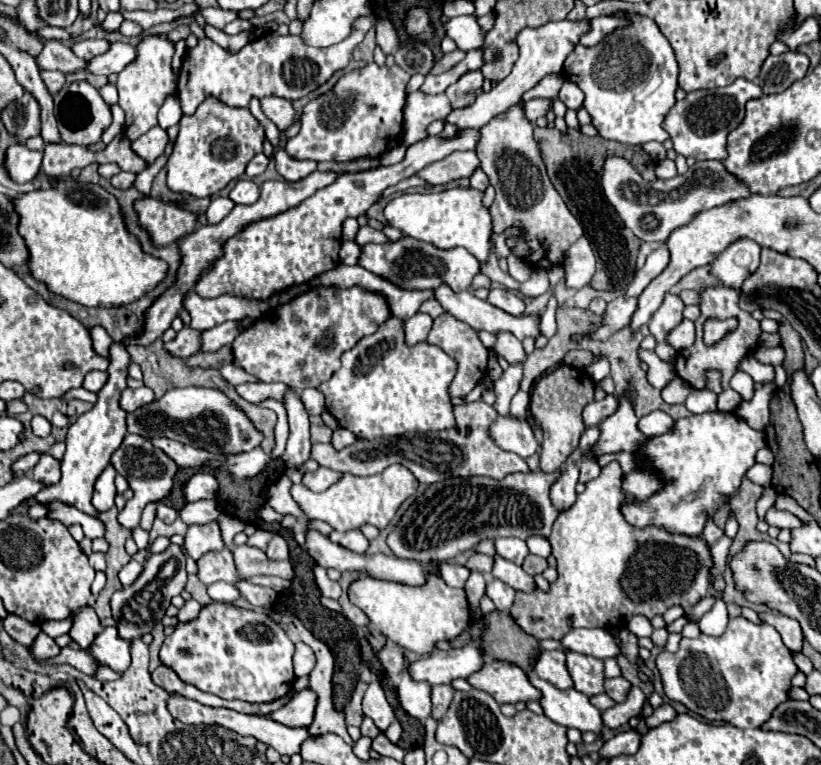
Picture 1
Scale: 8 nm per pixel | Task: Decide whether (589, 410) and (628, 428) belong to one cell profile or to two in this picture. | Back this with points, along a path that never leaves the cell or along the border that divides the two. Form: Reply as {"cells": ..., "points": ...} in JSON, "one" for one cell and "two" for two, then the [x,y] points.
{"cells":"two","points":[[599,428],[600,423],[602,423],[604,419],[607,419],[610,415],[613,415],[613,412],[617,411],[617,408],[619,407],[620,397]]}

